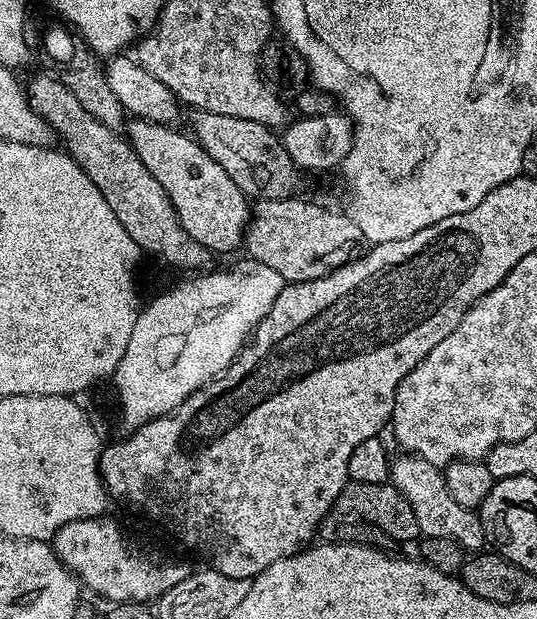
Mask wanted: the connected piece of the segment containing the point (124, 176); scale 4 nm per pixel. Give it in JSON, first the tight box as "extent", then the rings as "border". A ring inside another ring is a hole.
{"extent":[28,76,211,270],"border":[[[38,76],[28,85],[28,95],[36,111],[49,121],[55,133],[66,142],[64,148],[71,159],[79,164],[88,178],[92,178],[96,187],[102,189],[104,198],[139,249],[145,253],[151,252],[154,256],[163,256],[168,263],[178,268],[206,270],[211,267],[211,249],[189,236],[164,186],[149,173],[128,139],[96,122],[96,118],[92,118],[92,114],[80,106],[74,93],[61,79]]]}

